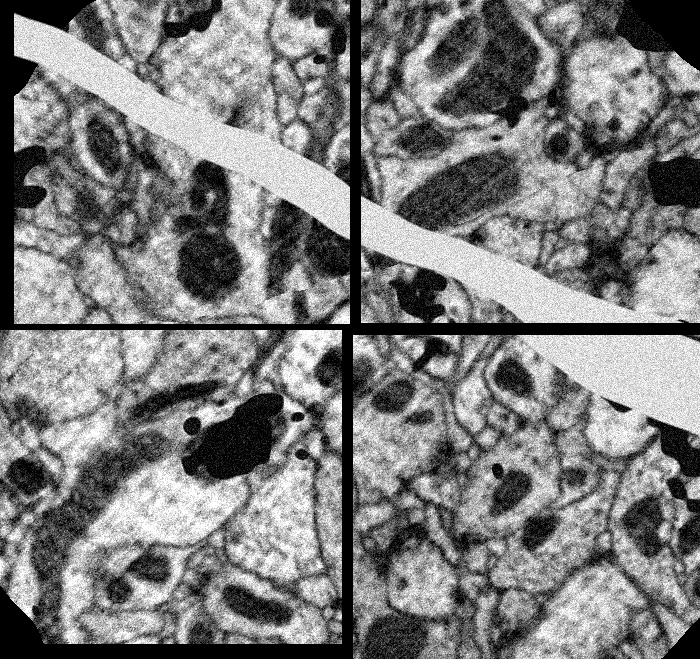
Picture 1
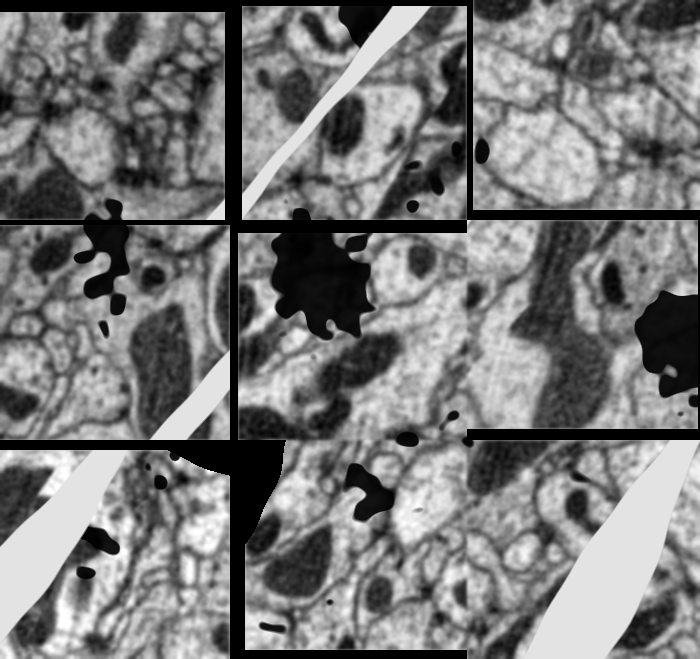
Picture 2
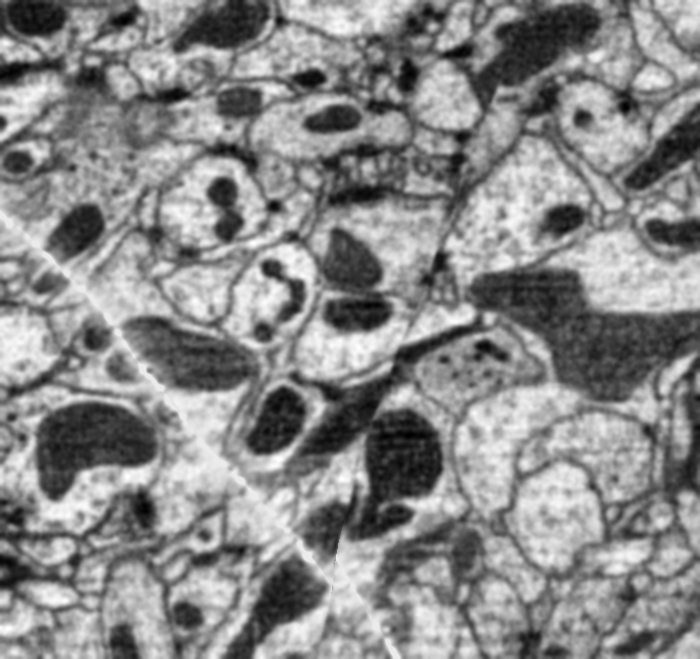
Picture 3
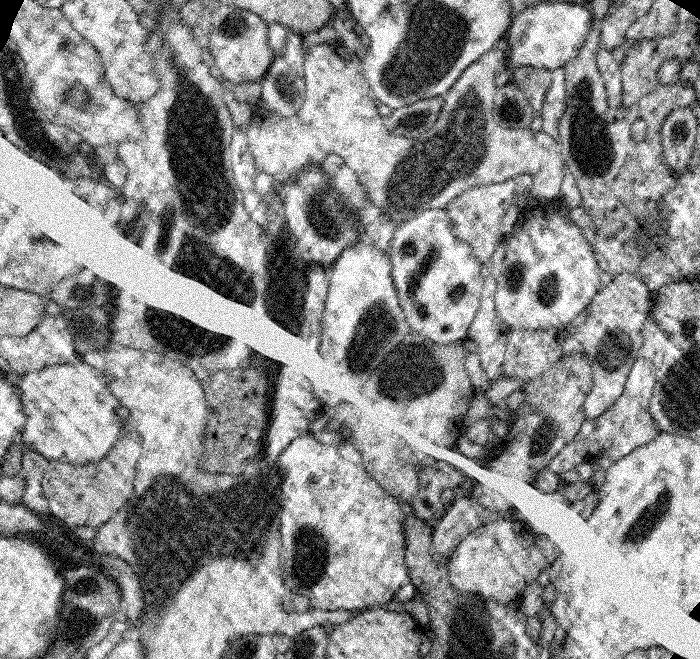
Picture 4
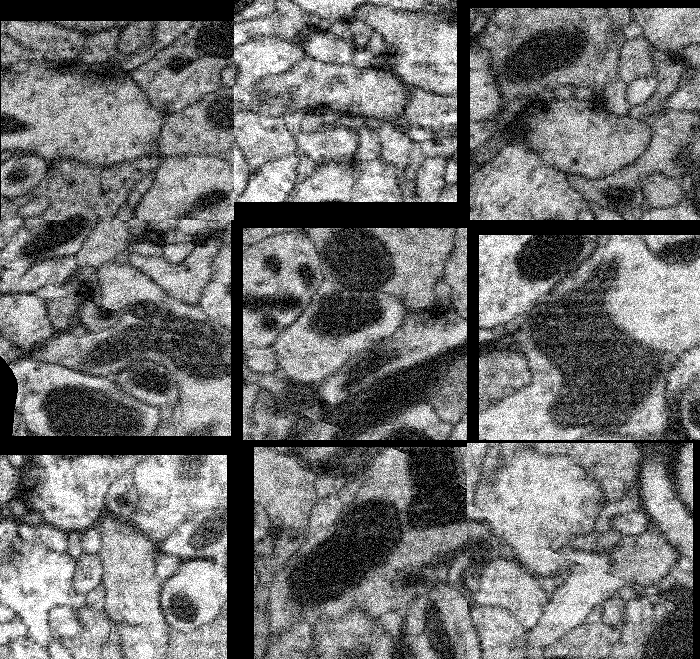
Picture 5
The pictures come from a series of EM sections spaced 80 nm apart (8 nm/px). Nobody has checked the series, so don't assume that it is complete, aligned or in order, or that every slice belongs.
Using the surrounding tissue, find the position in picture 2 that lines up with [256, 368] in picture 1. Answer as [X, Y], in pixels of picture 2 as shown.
[609, 229]

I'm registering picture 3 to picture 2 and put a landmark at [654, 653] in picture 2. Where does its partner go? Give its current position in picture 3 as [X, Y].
[695, 170]

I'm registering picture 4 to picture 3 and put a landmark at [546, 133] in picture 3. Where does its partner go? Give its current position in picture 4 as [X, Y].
[388, 602]

